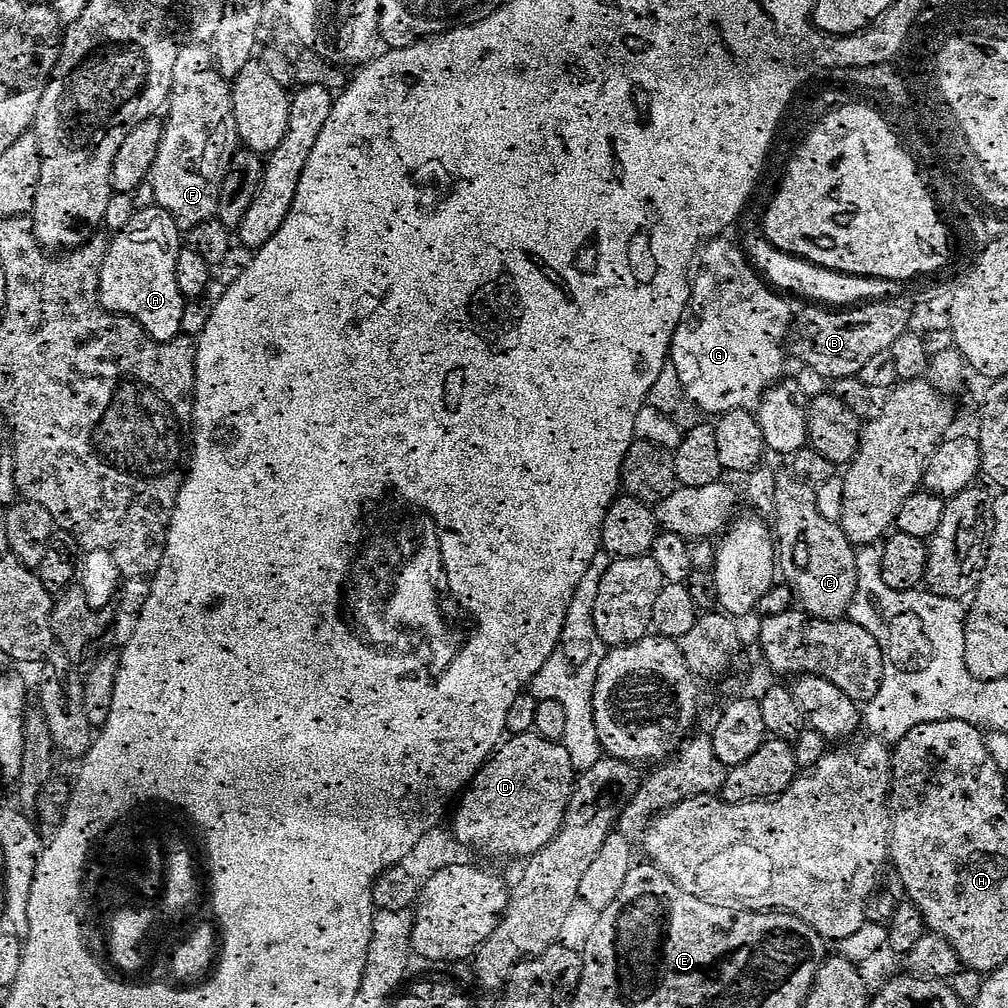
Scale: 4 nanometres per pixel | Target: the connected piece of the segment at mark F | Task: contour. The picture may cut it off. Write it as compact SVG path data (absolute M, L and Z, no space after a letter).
M188 42L188 45L185 43L183 47L181 47L180 52L174 58L172 91L168 97L166 105L166 113L167 112L168 121L166 119L163 121L162 131L160 133L160 145L156 151L156 157L152 163L152 171L150 173L150 187L154 190L154 198L156 199L155 207L167 212L173 221L177 220L178 223L185 224L185 226L201 224L202 222L213 219L216 215L222 178L230 166L230 158L235 154L238 147L238 137L236 134L236 127L234 126L234 110L232 109L232 89L229 81L216 69L216 65L212 59L211 47L205 46L203 43L195 42Z

